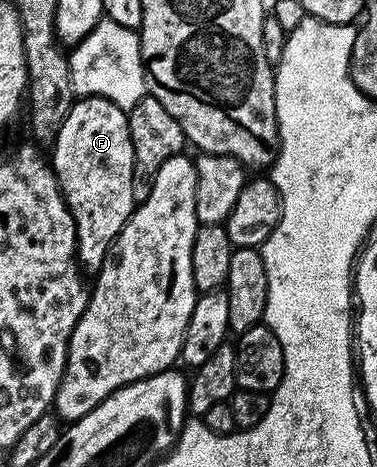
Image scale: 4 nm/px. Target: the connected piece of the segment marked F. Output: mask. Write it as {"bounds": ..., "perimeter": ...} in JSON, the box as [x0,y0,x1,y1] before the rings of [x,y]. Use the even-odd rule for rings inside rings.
{"bounds":[51,97,135,271],"perimeter":[[[78,97],[51,147],[51,165],[75,224],[78,263],[82,271],[100,271],[110,246],[135,209],[128,113],[106,98]]]}

